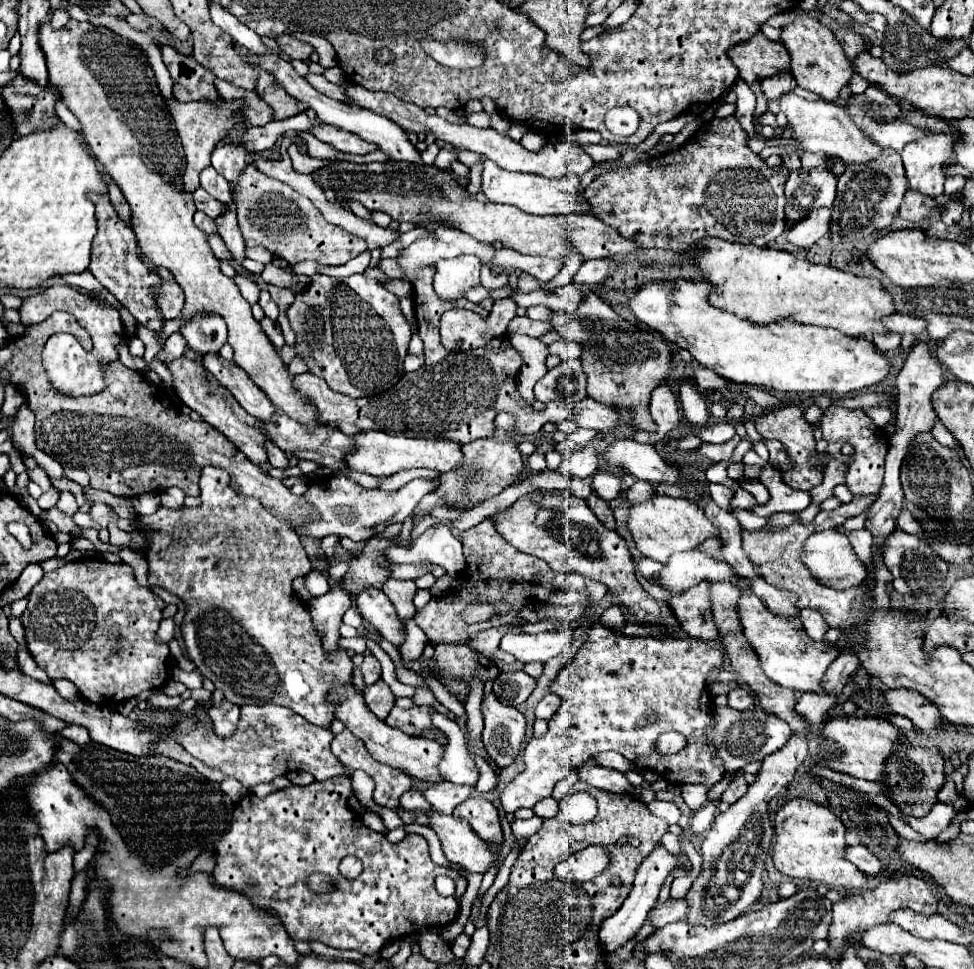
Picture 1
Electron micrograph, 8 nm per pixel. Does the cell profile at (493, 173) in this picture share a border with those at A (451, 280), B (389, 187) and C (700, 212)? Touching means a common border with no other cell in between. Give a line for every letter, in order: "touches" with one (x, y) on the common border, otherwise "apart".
A: apart
B: touches (529, 212)
C: touches (587, 201)

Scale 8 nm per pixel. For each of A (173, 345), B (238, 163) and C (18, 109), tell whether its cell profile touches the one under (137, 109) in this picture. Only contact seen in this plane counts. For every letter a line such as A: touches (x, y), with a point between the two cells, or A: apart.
A: touches (172, 334)
B: apart
C: touches (55, 89)

